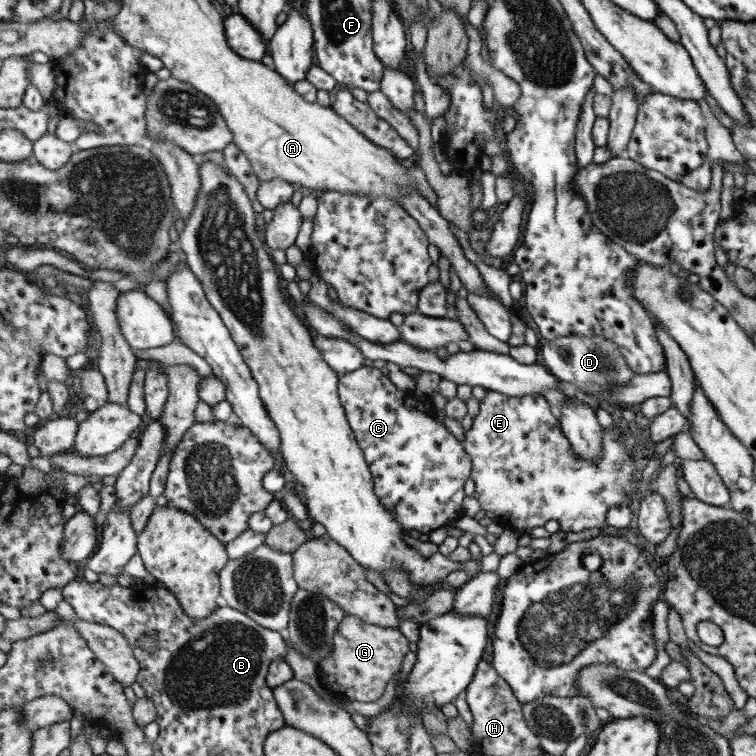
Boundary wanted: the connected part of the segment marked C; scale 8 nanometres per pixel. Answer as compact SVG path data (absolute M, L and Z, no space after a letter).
M379 364L342 375L338 393L374 474L378 500L394 514L395 520L406 532L431 533L465 514L465 482L469 480L473 468L471 456L465 452L461 440L437 419L429 396L423 396L416 390L399 390L391 378L379 370Z

